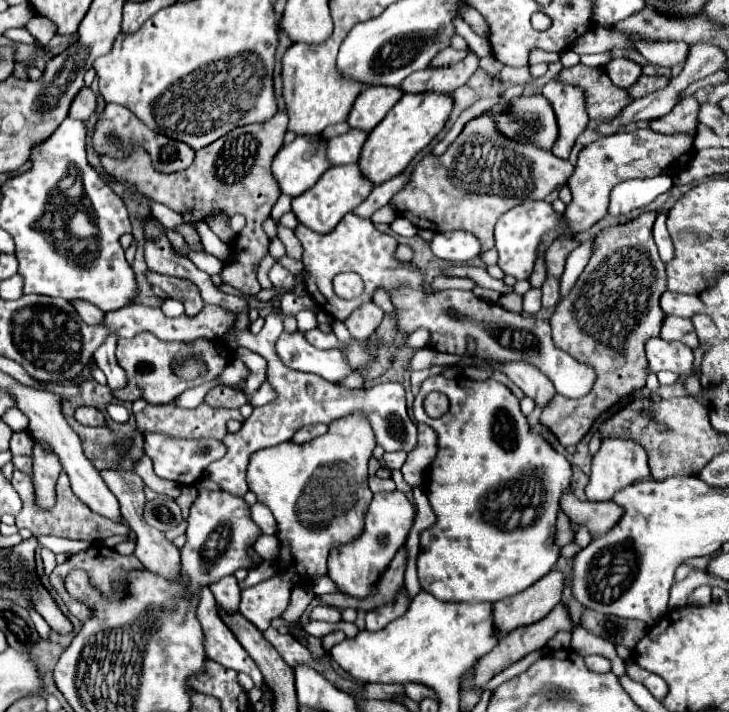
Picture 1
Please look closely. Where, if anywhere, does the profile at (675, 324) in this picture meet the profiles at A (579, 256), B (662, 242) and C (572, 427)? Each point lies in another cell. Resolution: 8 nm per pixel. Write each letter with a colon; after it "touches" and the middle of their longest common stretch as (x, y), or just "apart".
A: apart
B: apart
C: touches (660, 325)

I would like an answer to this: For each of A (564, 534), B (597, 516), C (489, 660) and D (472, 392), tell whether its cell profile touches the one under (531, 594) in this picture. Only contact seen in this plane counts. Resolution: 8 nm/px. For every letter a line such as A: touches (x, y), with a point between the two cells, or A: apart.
A: apart
B: apart
C: touches (531, 623)
D: touches (523, 589)

